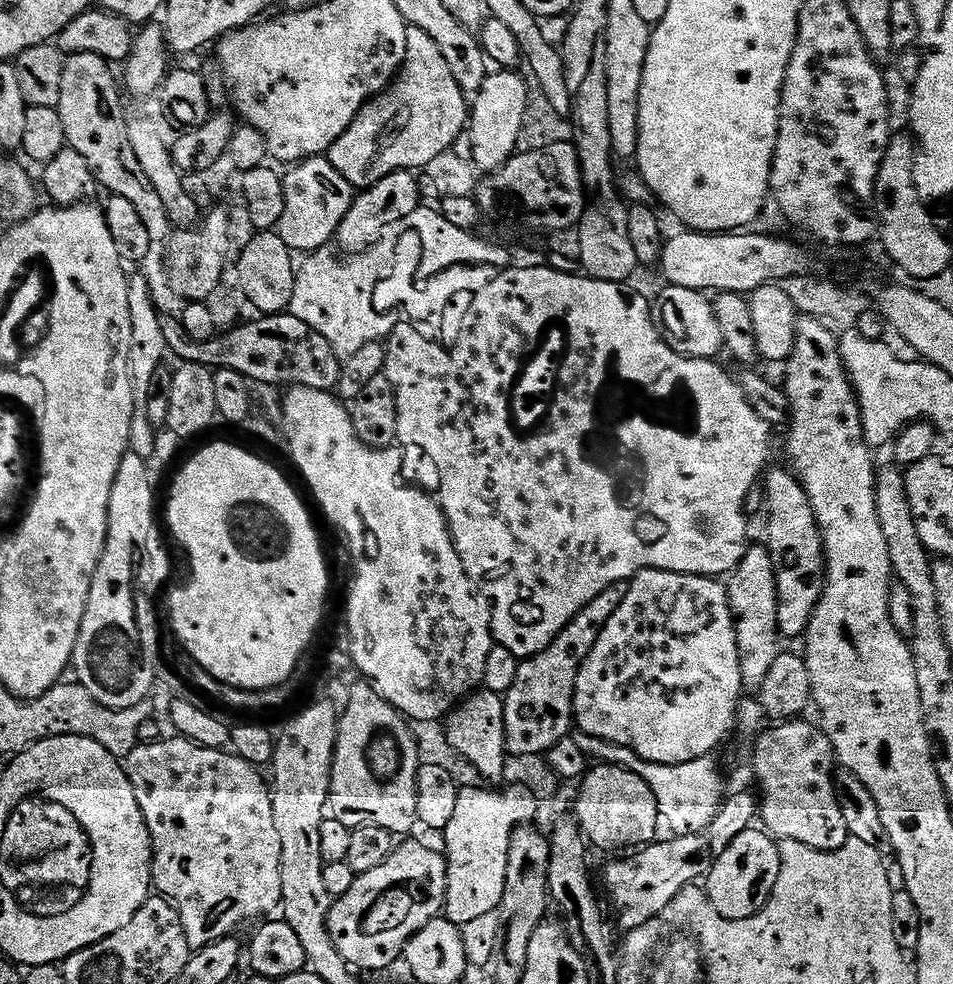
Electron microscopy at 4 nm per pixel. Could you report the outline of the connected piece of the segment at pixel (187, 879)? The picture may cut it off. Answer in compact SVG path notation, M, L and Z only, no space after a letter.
M161 738L156 743L137 743L134 751L126 758L126 771L134 786L138 806L146 818L146 826L150 830L150 838L152 839L152 887L180 915L180 921L184 927L184 937L189 949L199 950L216 940L231 937L235 933L232 931L239 924L246 923L247 920L257 919L256 921L259 921L261 918L267 917L269 915L267 912L280 904L280 895L282 894L282 842L278 838L278 826L274 826L272 794L269 785L267 783L264 785L263 778L256 773L259 772L257 765L248 764L241 756L228 750L204 748L190 740L175 739Z

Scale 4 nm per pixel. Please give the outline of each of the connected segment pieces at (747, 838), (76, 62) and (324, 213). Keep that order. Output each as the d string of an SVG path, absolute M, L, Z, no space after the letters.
M750 826L742 834L738 834L738 838L729 842L711 861L706 873L706 899L713 904L713 909L727 920L745 920L758 914L772 897L772 891L778 882L779 843L767 831L757 828Z
M79 52L67 57L61 66L61 94L58 111L67 147L78 150L82 158L86 158L86 166L90 166L92 176L105 193L121 196L138 210L138 218L142 218L143 225L154 242L160 242L169 235L170 225L168 215L162 206L162 198L154 194L154 186L150 186L150 178L146 178L146 170L138 166L138 158L134 158L134 146L130 146L130 138L126 127L125 117L120 117L120 108L116 105L116 92L113 89L112 72L109 61L103 60L98 54Z
M324 156L301 160L295 166L289 167L287 172L283 177L284 205L278 225L282 242L296 254L311 254L327 249L333 243L342 218L346 218L352 205L352 184L346 182L346 178L342 178L342 174L338 174L338 170L334 170L334 166Z

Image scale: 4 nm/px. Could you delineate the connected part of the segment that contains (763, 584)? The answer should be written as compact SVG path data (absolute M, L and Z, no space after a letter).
M749 547L746 555L740 559L740 565L727 577L726 587L728 605L736 622L742 682L749 693L756 694L762 682L766 682L766 674L770 672L770 666L774 666L774 658L778 658L782 651L776 605L780 600L776 593L776 568L772 565L772 555L767 547Z

